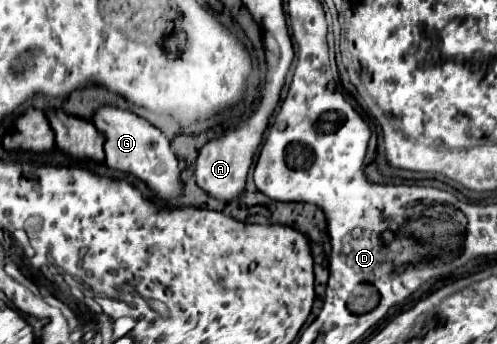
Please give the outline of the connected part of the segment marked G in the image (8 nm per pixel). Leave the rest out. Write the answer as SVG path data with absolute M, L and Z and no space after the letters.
M112 106L100 108L94 114L92 124L106 138L104 152L106 152L106 166L108 168L136 176L162 202L170 202L172 198L178 198L184 192L184 184L180 180L182 170L178 164L178 158L172 154L170 142L160 130L150 126L146 120L138 118L136 114L120 110L120 108L112 108Z

